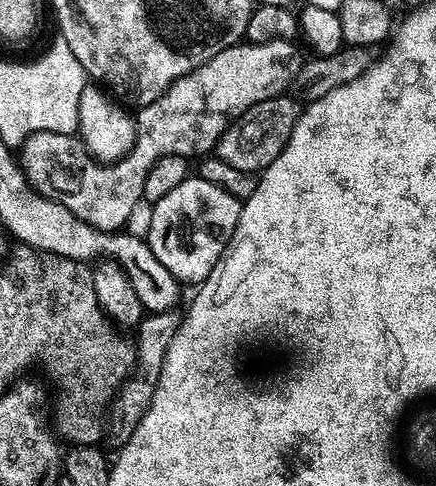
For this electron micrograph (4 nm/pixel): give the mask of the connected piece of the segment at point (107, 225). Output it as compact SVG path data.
M274 39L264 43L248 43L240 41L229 49L221 49L217 57L209 57L194 71L185 73L177 81L173 81L149 105L138 108L135 124L135 141L122 157L114 161L100 161L92 155L78 134L62 135L61 133L33 133L21 144L21 166L23 176L31 182L31 188L41 193L46 199L57 201L69 209L81 221L93 225L99 231L118 231L126 228L135 206L140 206L143 198L143 186L149 169L161 157L166 155L186 155L203 157L214 152L215 144L225 133L228 125L240 119L249 108L261 101L269 101L273 97L284 94L293 81L298 80L299 70L303 68L305 55L295 48L290 39Z

